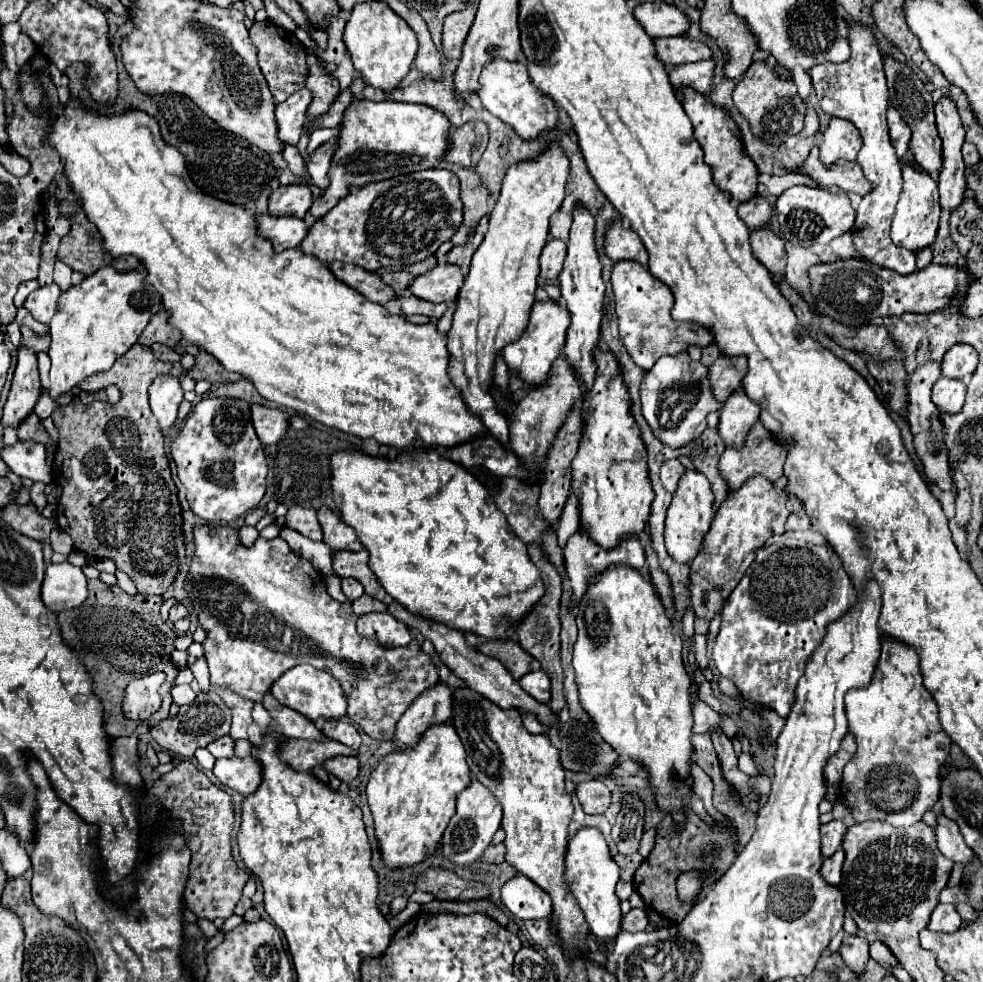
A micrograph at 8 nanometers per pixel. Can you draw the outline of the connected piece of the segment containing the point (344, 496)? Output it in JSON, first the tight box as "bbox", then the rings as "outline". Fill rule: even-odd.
{"bbox":[328,447,544,639],"outline":[[[420,447],[420,449],[412,449],[412,451],[406,449],[406,451],[400,451],[396,459],[372,457],[362,451],[346,449],[346,451],[338,451],[338,453],[330,455],[328,463],[330,463],[332,499],[340,511],[342,521],[358,533],[362,545],[368,549],[370,567],[374,571],[374,575],[378,577],[378,581],[382,583],[382,587],[386,589],[386,593],[392,595],[398,603],[402,603],[408,611],[436,619],[448,627],[460,629],[460,631],[476,633],[486,639],[506,639],[508,629],[504,627],[504,623],[500,623],[500,615],[506,615],[506,613],[512,615],[514,617],[512,625],[516,625],[516,621],[520,621],[520,615],[526,615],[532,609],[532,605],[540,599],[540,595],[544,593],[542,583],[540,583],[540,573],[538,573],[536,565],[528,559],[526,545],[520,539],[516,539],[516,535],[512,535],[512,529],[508,527],[508,523],[504,523],[504,515],[500,515],[500,511],[496,511],[496,507],[492,507],[492,497],[488,495],[486,485],[476,475],[470,475],[462,465],[456,465],[450,459],[444,459],[434,447]]]}

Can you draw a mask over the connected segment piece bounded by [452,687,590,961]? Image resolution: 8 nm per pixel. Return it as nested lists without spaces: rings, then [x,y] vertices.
[[[470,687],[454,689],[452,719],[456,731],[460,731],[472,777],[480,779],[502,805],[506,861],[552,897],[550,927],[556,929],[554,935],[560,939],[564,957],[568,961],[584,959],[590,953],[586,947],[590,931],[580,909],[572,903],[572,895],[564,891],[564,851],[574,809],[570,795],[564,791],[564,767],[558,749],[548,737],[526,731],[518,709],[504,711]]]

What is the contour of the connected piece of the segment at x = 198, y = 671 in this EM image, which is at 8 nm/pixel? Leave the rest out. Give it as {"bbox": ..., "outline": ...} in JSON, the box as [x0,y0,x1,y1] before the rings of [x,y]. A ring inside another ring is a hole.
{"bbox":[190,657,210,691],"outline":[[[200,657],[194,665],[190,665],[190,669],[192,669],[192,673],[194,673],[194,677],[196,677],[196,681],[198,681],[200,689],[202,689],[202,691],[210,691],[210,681],[208,681],[208,665],[204,663],[204,657]]]}

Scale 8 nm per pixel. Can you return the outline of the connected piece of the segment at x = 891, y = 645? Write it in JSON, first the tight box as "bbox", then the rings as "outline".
{"bbox":[840,639,950,827],"outline":[[[882,639],[882,655],[876,667],[872,683],[862,691],[850,691],[846,695],[846,715],[850,733],[856,737],[858,751],[844,767],[844,779],[840,783],[840,795],[856,821],[884,821],[896,827],[908,827],[922,821],[922,815],[930,811],[938,801],[940,771],[950,755],[950,737],[938,721],[938,705],[930,691],[922,683],[920,663],[912,647],[900,641]]]}

